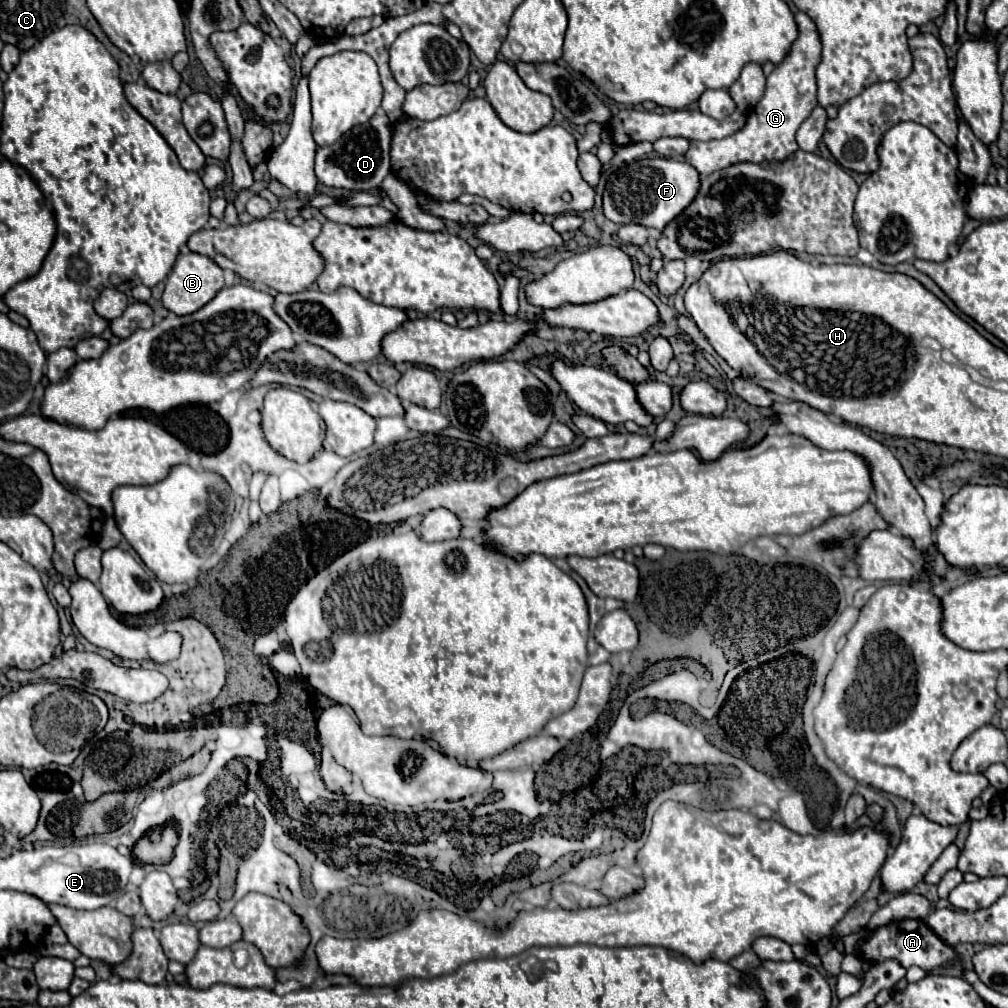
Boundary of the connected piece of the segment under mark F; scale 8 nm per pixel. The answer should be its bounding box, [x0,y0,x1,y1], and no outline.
[603,157,701,231]

